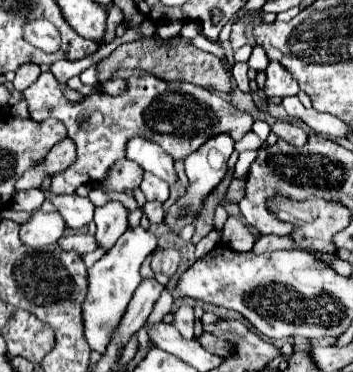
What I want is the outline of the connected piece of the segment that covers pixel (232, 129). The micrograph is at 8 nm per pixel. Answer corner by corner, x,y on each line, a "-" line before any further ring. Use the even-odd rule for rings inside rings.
48,71
40,73
40,77
24,91
24,97
34,121
44,121
50,117
60,119
68,127
68,137
76,145
74,165
52,177
50,191
54,195
74,193
80,185
98,183
110,165
124,157
126,141
134,135
144,135
146,139
160,143
160,147
172,155
172,159
184,159
218,133
226,133
234,141
240,141
254,123
248,113
238,111
226,99
216,93
208,93
204,87
192,83
146,81
146,75
128,77
126,91
116,97
104,91
94,91
80,103
72,103
62,93
58,79
-
176,89
180,93
172,93

